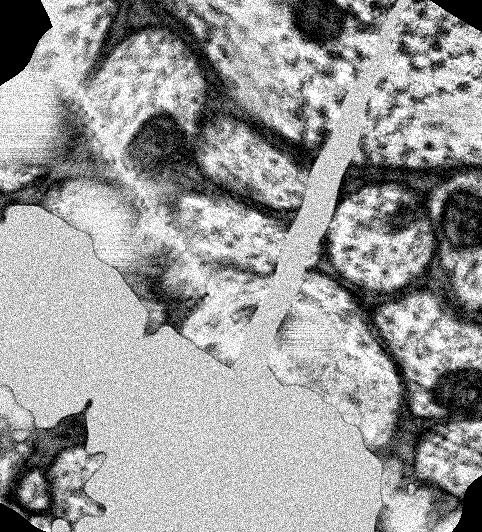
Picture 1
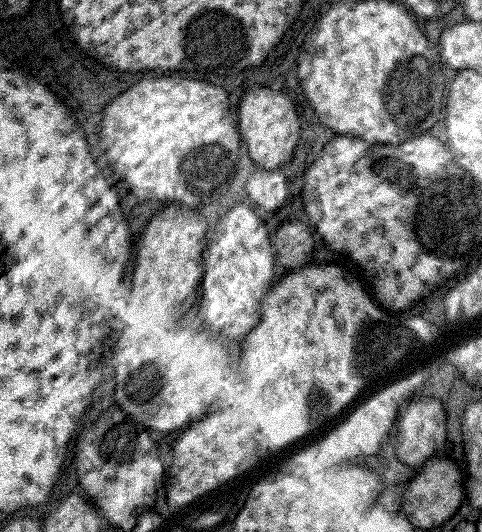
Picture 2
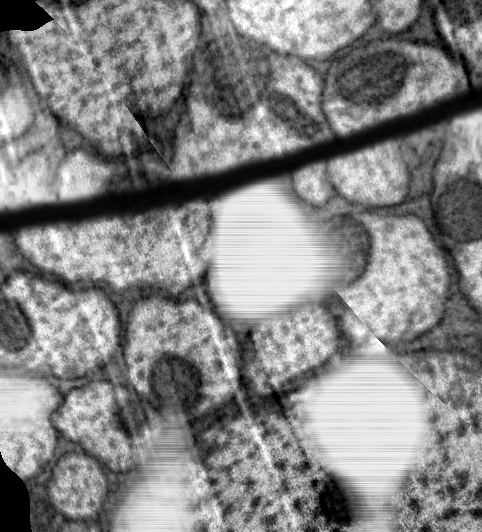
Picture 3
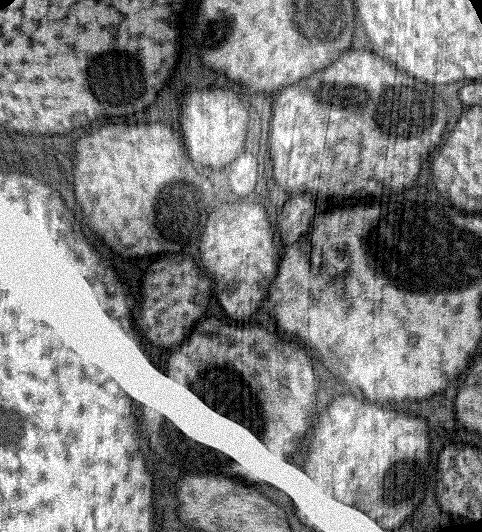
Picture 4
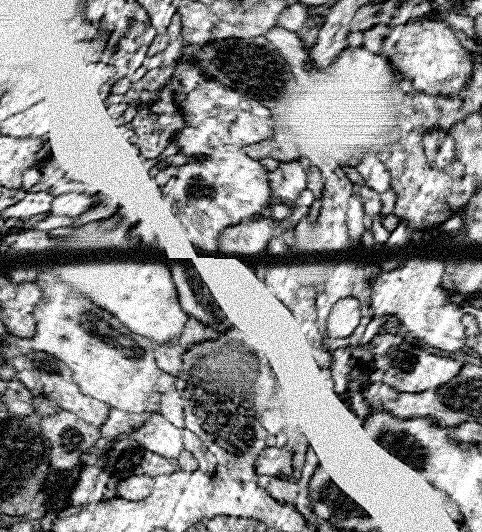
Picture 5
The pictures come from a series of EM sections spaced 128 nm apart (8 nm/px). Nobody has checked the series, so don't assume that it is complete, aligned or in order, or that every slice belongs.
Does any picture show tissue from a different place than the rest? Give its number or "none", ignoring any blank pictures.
5

